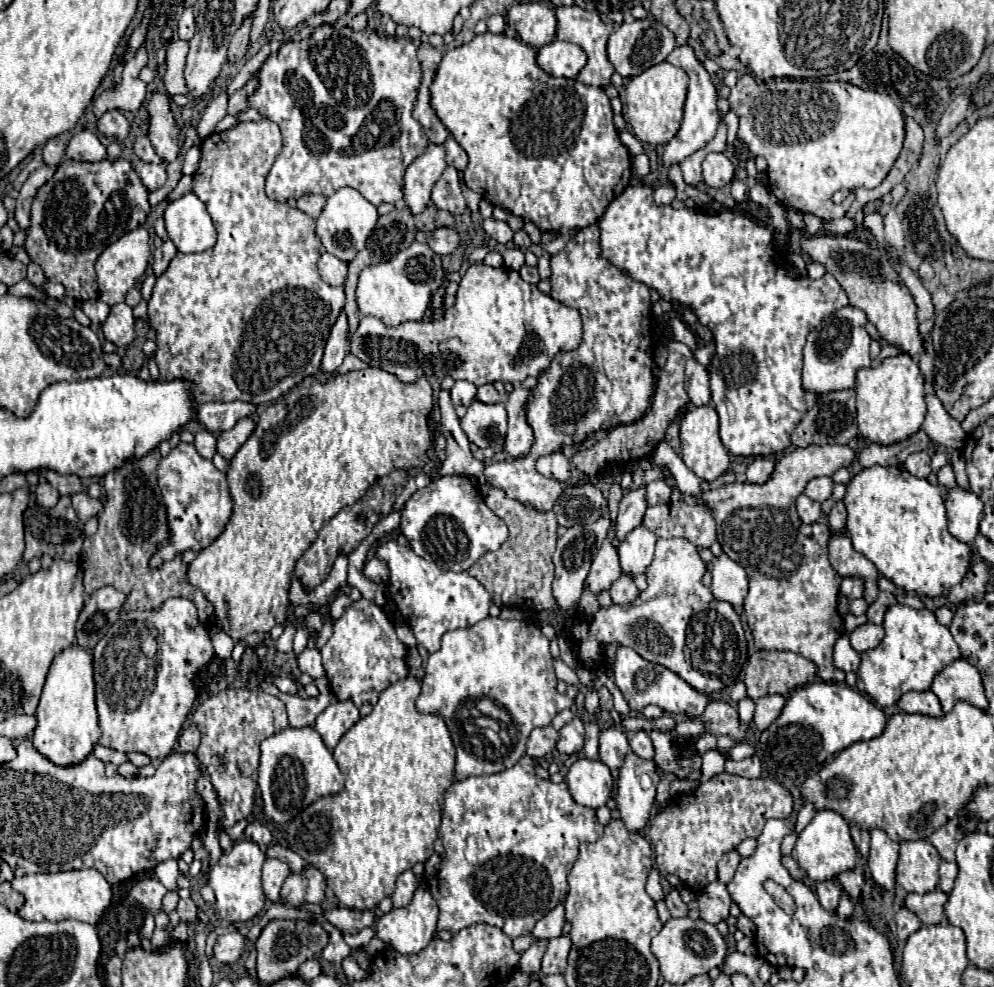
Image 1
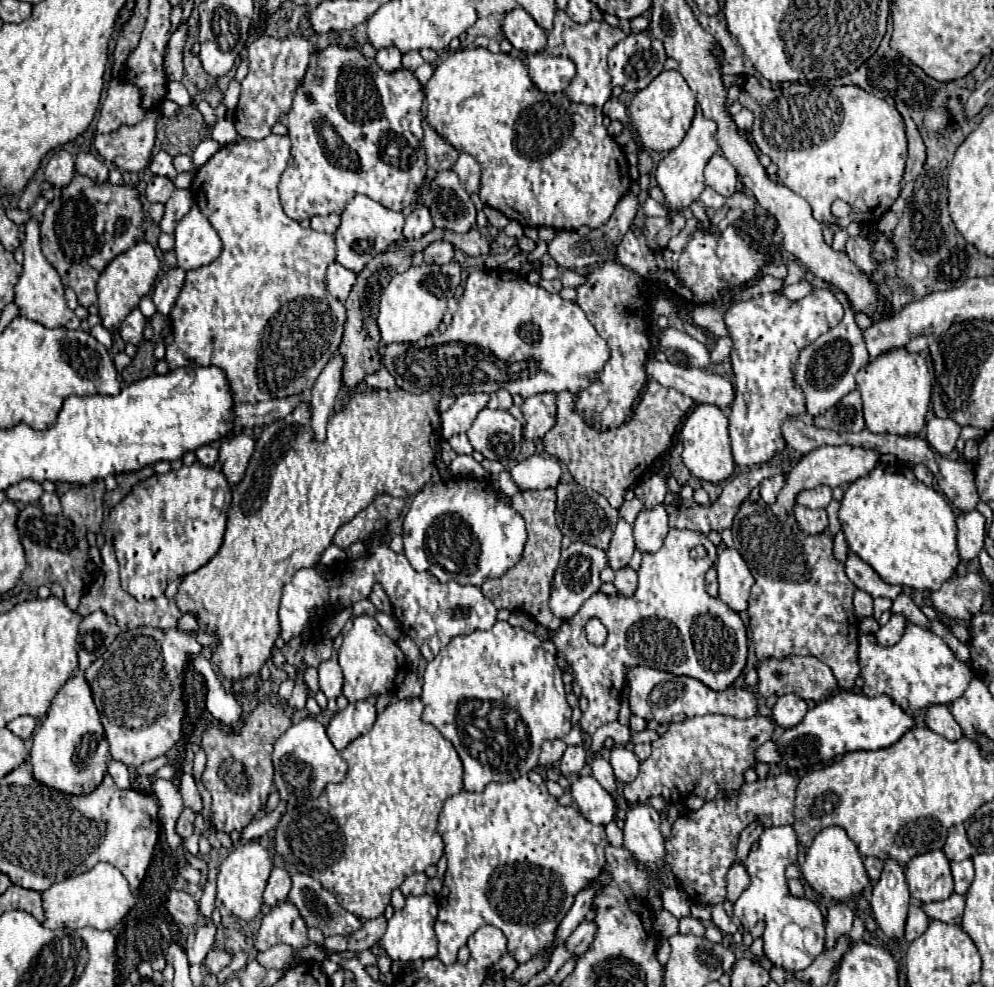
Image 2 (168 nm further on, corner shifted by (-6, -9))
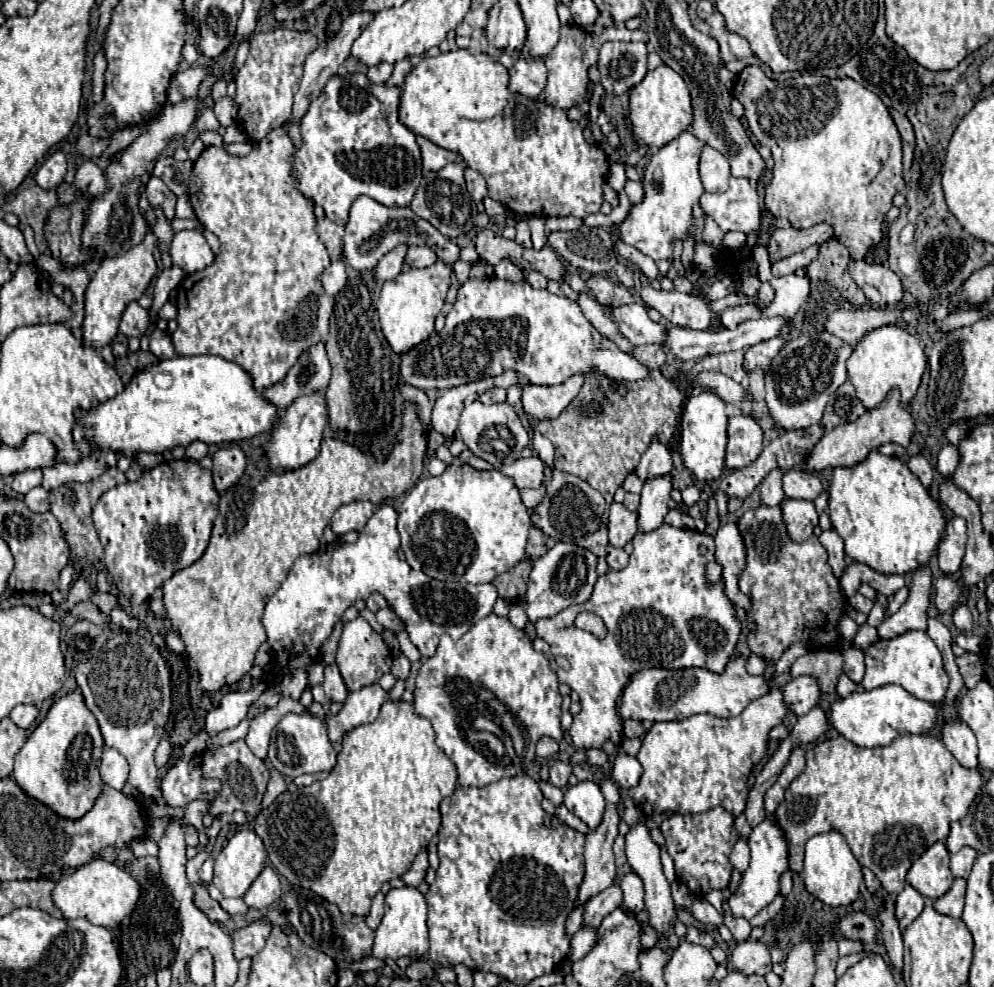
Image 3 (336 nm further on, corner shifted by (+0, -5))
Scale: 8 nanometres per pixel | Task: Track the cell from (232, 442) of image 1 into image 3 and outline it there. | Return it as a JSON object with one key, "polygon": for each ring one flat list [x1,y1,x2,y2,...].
{"polygon":[[228,445,218,449,212,465,212,479,216,491,224,493,226,489,234,487,242,477,244,467,246,467,246,457,238,445]]}

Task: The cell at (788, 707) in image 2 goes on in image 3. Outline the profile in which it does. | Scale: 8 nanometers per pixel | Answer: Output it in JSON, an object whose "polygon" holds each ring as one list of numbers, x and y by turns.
{"polygon":[[800,675,794,677,786,687,784,687,784,699,788,701,788,707,792,713,798,717,806,715,818,701,820,701,820,683,812,675]]}

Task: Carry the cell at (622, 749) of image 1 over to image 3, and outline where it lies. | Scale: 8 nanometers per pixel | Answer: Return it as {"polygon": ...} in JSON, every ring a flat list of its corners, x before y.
{"polygon":[[618,753,614,757,614,769,612,769,612,779,620,789,630,789,636,787,642,777,642,765,636,757,630,757,626,753]]}

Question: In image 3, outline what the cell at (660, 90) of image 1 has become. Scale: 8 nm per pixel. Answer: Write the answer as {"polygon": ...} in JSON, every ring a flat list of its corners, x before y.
{"polygon":[[668,65,648,71,646,77,630,89,630,121,634,137,650,147,664,147,688,131,692,125,692,103,684,79]]}

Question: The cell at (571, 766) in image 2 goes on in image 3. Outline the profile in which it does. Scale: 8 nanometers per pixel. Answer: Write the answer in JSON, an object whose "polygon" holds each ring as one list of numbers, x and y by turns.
{"polygon":[[558,761,558,763,554,763,550,767,550,779,548,779,548,783,564,789,568,785,570,773,572,773,572,765,568,761]]}

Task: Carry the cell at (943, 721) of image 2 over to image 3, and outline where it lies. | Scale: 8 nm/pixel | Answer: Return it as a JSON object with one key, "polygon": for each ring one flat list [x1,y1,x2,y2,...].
{"polygon":[[960,719,948,721,942,727,942,739,946,749,968,769,978,769,976,737]]}

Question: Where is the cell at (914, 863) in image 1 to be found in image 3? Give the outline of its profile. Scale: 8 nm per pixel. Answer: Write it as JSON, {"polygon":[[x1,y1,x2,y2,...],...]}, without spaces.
{"polygon":[[934,843,926,853,910,867,908,883,928,899,942,897,954,883,950,873,950,855,944,843]]}

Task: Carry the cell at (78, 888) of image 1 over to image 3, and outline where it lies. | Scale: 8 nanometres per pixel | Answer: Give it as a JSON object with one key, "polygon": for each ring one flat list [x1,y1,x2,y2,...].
{"polygon":[[100,859,88,865,82,865,74,875,60,879,52,891,52,899,54,899,54,905,64,913,68,921,84,917,92,925,116,927,126,915,134,911,140,899,140,883,132,875,128,875,124,869]]}

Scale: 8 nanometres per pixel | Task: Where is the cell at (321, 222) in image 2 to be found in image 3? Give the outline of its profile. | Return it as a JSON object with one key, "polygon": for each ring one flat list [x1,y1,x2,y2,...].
{"polygon":[[326,217,324,219,318,219,318,225,316,225,316,233,320,237,320,241,326,245,328,253,330,253,330,259,332,261,342,261,344,255,342,255,342,237,344,237,344,227,328,221]]}

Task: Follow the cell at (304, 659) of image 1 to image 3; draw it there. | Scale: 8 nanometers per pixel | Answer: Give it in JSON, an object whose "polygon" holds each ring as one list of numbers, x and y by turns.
{"polygon":[[326,665,326,671,324,671,326,679,322,683,324,687,324,693,330,701,336,701,336,703,344,703,344,699,348,697,348,689,344,685,344,679,338,671,338,665]]}

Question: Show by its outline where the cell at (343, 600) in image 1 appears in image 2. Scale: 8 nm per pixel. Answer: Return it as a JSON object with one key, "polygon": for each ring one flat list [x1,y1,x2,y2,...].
{"polygon":[[362,599,362,601,358,601,358,603,354,603,352,605,352,615,354,617,358,617,358,615,374,615,376,613,376,607,368,601,368,599]]}

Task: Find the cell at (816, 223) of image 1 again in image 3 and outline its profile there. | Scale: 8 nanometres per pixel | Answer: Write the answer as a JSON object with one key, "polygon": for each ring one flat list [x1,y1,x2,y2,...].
{"polygon":[[818,223,814,227,807,229,797,229,794,227,779,228,774,231,768,243,768,253,770,261,784,259,788,255,802,252,810,245,820,245,832,237,832,227,828,223]]}

